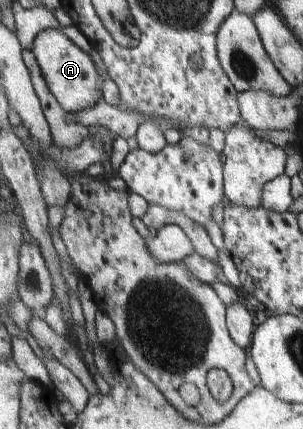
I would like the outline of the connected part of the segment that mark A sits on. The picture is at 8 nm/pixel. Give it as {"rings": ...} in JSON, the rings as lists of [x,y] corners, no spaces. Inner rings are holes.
{"rings":[[[57,28],[41,31],[31,50],[38,58],[48,87],[66,111],[81,112],[102,99],[103,81],[100,81],[92,57],[76,47],[64,31]]]}

